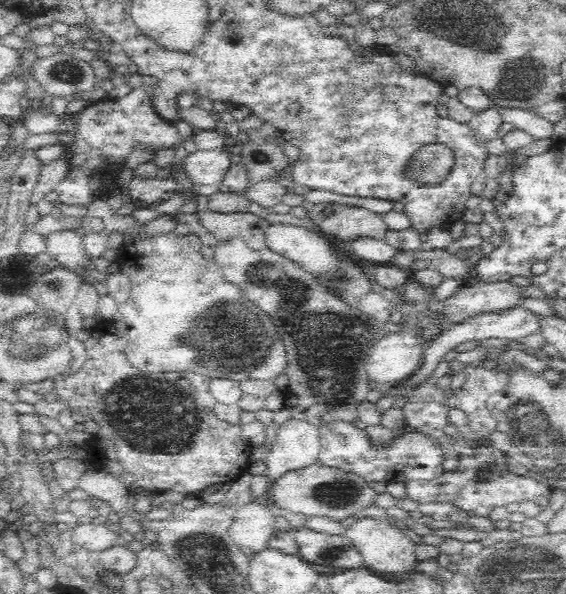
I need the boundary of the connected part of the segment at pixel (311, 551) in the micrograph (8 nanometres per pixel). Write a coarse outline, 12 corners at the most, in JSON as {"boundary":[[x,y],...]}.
{"boundary":[[304,526],[292,538],[306,562],[342,569],[365,566],[346,536]]}

